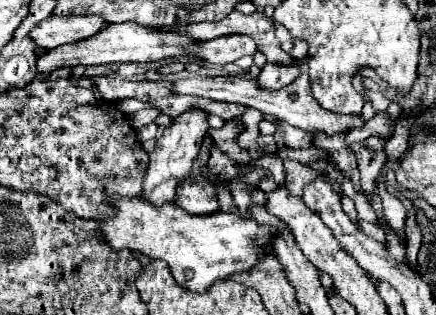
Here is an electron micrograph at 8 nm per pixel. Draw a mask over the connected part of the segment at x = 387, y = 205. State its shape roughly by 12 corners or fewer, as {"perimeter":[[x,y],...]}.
{"perimeter":[[384,179],[378,189],[386,221],[405,233],[405,207],[388,193]]}

